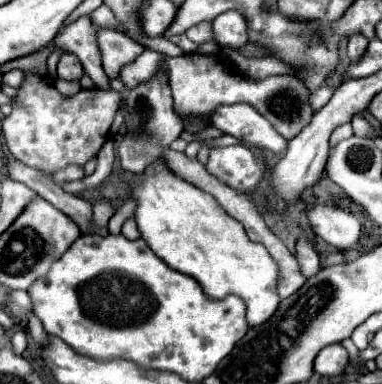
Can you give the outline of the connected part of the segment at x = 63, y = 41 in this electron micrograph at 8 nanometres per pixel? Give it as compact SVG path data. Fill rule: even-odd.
M81 16L79 20L71 22L55 40L59 48L67 48L67 52L75 54L81 64L85 74L91 76L95 82L95 88L101 90L111 90L109 76L101 68L101 52L97 48L97 26L89 16Z

